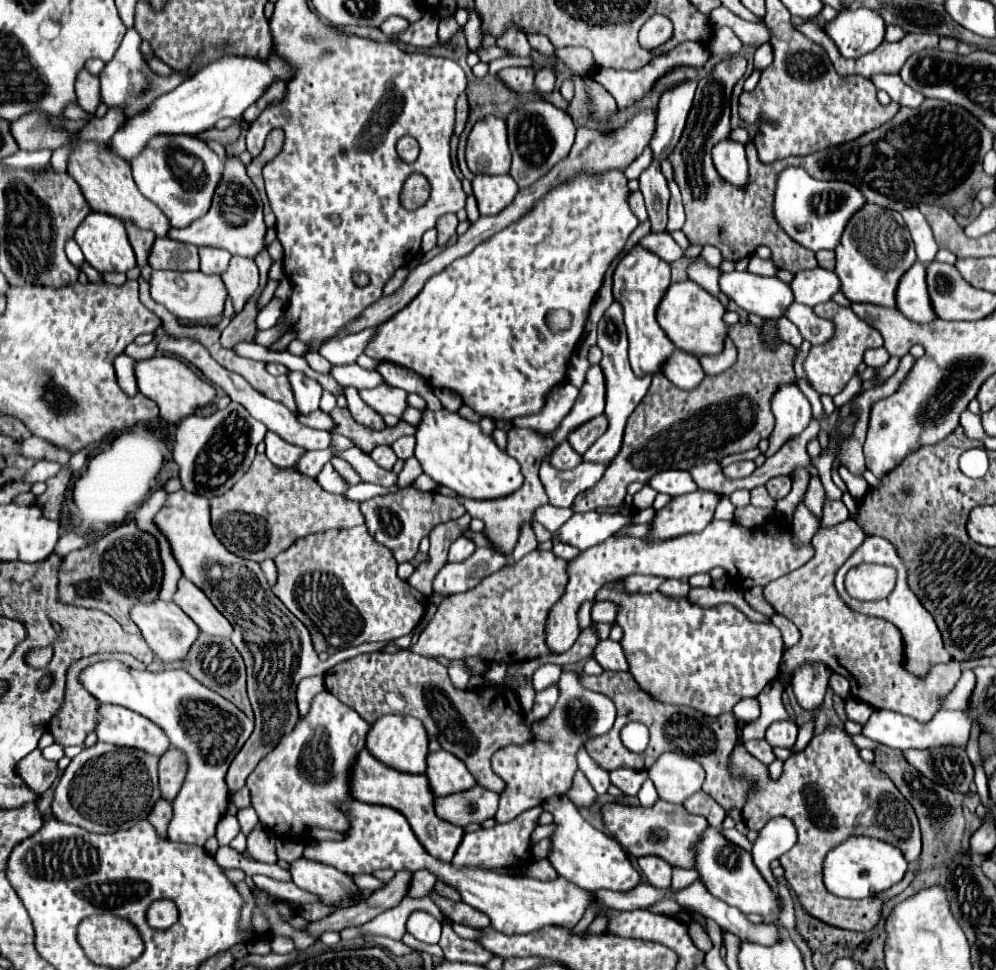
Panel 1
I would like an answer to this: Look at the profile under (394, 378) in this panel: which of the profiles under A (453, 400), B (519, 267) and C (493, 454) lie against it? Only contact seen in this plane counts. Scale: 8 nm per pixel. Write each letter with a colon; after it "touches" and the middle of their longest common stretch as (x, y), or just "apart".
A: touches (437, 398)
B: touches (411, 370)
C: touches (434, 410)

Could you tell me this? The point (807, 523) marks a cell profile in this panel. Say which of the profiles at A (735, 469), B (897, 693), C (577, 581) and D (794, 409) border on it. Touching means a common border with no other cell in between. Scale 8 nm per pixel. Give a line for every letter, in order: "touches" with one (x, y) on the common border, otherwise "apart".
A: apart
B: touches (815, 533)
C: touches (794, 538)
D: apart

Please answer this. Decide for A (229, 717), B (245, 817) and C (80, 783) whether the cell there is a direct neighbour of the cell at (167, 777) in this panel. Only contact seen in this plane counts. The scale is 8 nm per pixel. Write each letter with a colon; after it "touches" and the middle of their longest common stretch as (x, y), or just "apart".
A: touches (186, 770)
B: apart
C: touches (158, 778)

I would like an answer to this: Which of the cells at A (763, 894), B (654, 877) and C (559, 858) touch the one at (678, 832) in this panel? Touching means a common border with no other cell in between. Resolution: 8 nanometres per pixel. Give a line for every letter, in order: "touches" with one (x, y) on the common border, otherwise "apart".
A: touches (696, 844)
B: touches (657, 856)
C: touches (618, 842)

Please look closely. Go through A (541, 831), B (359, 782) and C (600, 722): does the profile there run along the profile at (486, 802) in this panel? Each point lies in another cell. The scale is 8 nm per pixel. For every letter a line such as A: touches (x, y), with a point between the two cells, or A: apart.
A: apart
B: touches (442, 818)
C: touches (497, 805)

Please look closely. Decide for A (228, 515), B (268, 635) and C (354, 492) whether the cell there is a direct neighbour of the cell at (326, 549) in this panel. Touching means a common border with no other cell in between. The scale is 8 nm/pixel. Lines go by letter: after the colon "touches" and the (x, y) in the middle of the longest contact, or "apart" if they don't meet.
A: touches (315, 533)
B: touches (296, 617)
C: apart

